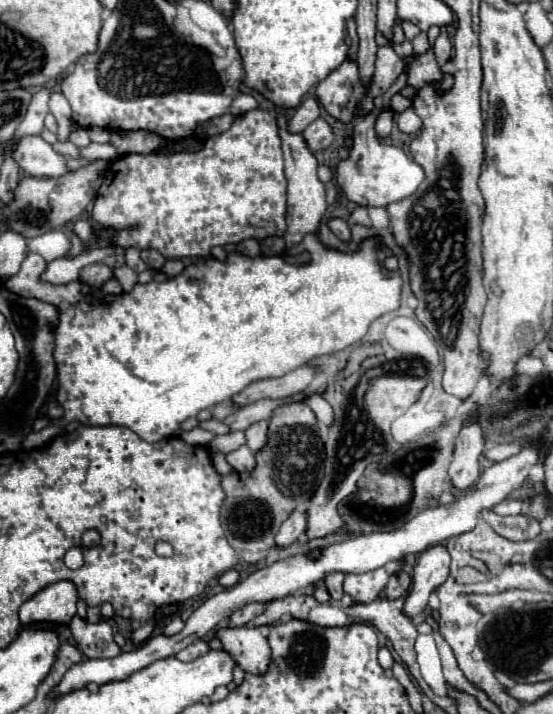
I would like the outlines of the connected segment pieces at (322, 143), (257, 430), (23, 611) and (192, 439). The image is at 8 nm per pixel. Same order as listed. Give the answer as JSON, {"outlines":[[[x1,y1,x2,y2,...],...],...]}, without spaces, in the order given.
{"outlines":[[[318,117,314,123,310,123,304,131,302,131,302,137,308,145,308,149,312,153,318,153,318,151,324,151,332,141,334,141,334,135,332,135,332,129,330,125]],[[256,421,252,423,244,435,246,435,246,445,252,449,252,451,258,451,262,449,262,445,266,443,266,429,268,429,268,423,266,421]],[[56,581,36,595,32,595,20,607,20,621,52,621,52,623,70,623,72,615,76,613,78,591,76,585,70,581]],[[200,427,190,429,190,431,176,431,176,437,180,437,182,441,186,441,190,445,206,445,208,441,214,439,214,435,210,431,204,431]]]}

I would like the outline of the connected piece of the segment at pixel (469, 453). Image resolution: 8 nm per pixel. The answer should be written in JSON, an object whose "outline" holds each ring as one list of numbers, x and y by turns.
{"outline":[[468,421,456,443,454,461,450,465,450,483,458,491,470,489,480,477,480,453,484,451,484,435,478,421]]}

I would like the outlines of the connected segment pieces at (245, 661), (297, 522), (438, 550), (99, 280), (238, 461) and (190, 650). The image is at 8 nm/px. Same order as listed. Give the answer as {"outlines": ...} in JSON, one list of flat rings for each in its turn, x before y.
{"outlines":[[[238,627,238,629,220,629,216,637,222,641,228,653,234,653,238,667,252,675,264,675,272,661,268,639,252,627]],[[294,511,284,523,282,529,276,535,276,547,290,547,296,543,306,531,306,513]],[[442,545,430,547,426,549,426,553,420,555,412,575,412,591,406,595,404,601,406,617,414,619,426,609,430,593,436,591,448,579,448,567,450,567,450,555]],[[86,265,86,269,80,271,80,279,90,283,96,291,100,291,102,283,112,277,112,269,108,265]],[[242,445,240,449,228,453,228,455,226,455,226,461,228,461,228,463,232,465,232,469,238,471,238,473,254,469,254,455,252,455,252,451,250,451,246,445]],[[200,639,200,641,196,641,196,643,188,645,186,649,178,651,174,657,176,657,176,659,180,659,180,661,194,661,196,657,200,657,200,655,204,655,204,653,208,653,208,651,210,651,208,643]]]}

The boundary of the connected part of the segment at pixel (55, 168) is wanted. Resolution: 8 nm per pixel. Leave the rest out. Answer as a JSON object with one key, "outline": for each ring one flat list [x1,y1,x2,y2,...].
{"outline":[[24,137,18,141,14,157,18,157,22,171,32,177,62,177,64,173,70,173,68,157,54,151,42,137]]}

